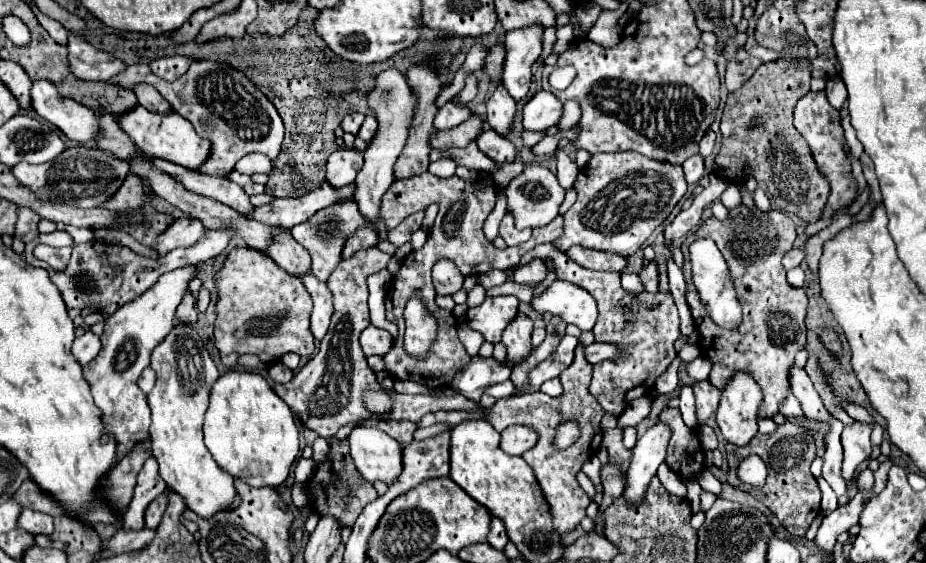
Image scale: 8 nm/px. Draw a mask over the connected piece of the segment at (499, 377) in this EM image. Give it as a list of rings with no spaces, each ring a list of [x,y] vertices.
[[[472,357],[470,363],[466,367],[462,367],[454,379],[448,383],[448,387],[454,393],[464,395],[466,399],[478,403],[484,389],[488,385],[494,383],[502,383],[506,379],[510,379],[512,367],[506,363],[496,363],[492,357],[490,359],[482,359],[482,357]]]

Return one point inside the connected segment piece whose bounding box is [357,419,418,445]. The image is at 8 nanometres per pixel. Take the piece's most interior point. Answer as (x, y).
(402, 431)

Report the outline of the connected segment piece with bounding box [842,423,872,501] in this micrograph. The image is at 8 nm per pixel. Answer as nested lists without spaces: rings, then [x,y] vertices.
[[[854,423],[848,425],[842,431],[842,447],[844,447],[844,463],[842,463],[842,477],[846,481],[848,487],[848,501],[852,501],[852,495],[856,495],[858,491],[850,487],[848,481],[852,481],[856,477],[856,467],[870,455],[872,451],[872,443],[870,443],[870,431],[872,425],[864,425],[864,423]]]

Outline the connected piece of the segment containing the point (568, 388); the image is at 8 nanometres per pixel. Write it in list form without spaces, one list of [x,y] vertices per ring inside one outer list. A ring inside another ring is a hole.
[[[578,345],[572,365],[568,369],[564,369],[564,373],[560,373],[560,381],[564,385],[564,395],[562,397],[554,399],[554,397],[548,397],[544,393],[506,397],[506,399],[498,399],[490,409],[484,409],[484,413],[478,413],[478,411],[468,411],[468,413],[466,411],[438,411],[438,413],[424,415],[418,425],[420,427],[430,427],[434,423],[446,423],[446,425],[454,427],[454,425],[460,425],[460,421],[466,421],[466,419],[484,419],[490,425],[494,425],[496,431],[502,431],[508,425],[516,425],[516,423],[532,425],[538,431],[540,439],[538,439],[536,447],[526,451],[522,457],[534,469],[534,475],[536,475],[536,479],[538,479],[538,483],[544,491],[544,497],[550,503],[552,517],[554,517],[554,527],[560,533],[570,533],[586,517],[586,507],[590,505],[590,497],[578,485],[576,473],[580,471],[580,467],[592,455],[596,455],[596,451],[600,449],[600,443],[602,443],[600,421],[604,417],[604,411],[600,409],[598,401],[588,391],[590,377],[592,377],[592,365],[584,359],[584,347]],[[566,421],[576,421],[578,423],[580,437],[568,449],[556,449],[552,445],[554,435],[556,435],[556,427],[566,423]]]

